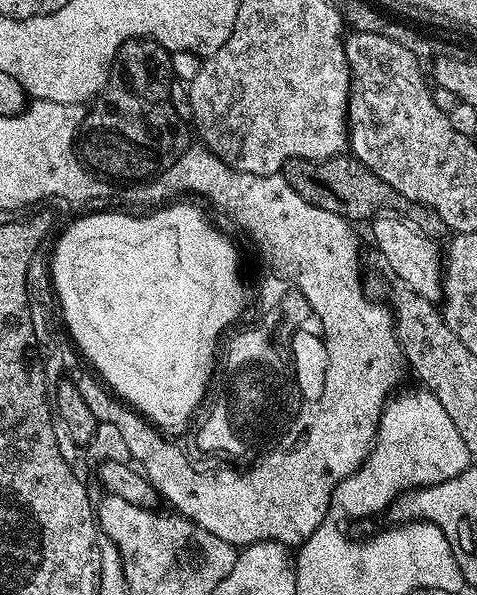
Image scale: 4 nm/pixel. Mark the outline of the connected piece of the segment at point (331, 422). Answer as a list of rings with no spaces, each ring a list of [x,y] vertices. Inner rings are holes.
[[[191,146],[179,159],[182,164],[174,168],[174,172],[178,172],[178,188],[188,188],[195,197],[203,196],[208,203],[215,204],[228,219],[234,220],[239,229],[243,229],[246,220],[250,220],[250,228],[258,224],[258,232],[266,232],[266,244],[274,244],[274,252],[286,252],[286,256],[291,256],[299,270],[294,282],[297,291],[310,304],[311,313],[318,316],[324,331],[330,332],[330,360],[334,360],[334,372],[330,372],[330,380],[326,380],[326,396],[322,396],[322,404],[318,404],[318,408],[304,410],[284,455],[264,460],[254,468],[251,475],[208,478],[207,475],[199,476],[186,468],[181,451],[171,443],[158,440],[135,413],[126,408],[118,408],[118,404],[112,403],[106,392],[102,392],[102,381],[97,375],[82,376],[82,381],[77,384],[78,389],[84,403],[90,407],[92,414],[96,414],[100,424],[111,424],[116,426],[116,430],[120,430],[130,451],[130,460],[137,465],[142,475],[148,477],[159,497],[165,503],[167,500],[171,504],[167,505],[177,515],[186,517],[193,524],[199,524],[204,530],[208,530],[208,534],[216,534],[216,538],[224,538],[224,542],[235,546],[255,544],[261,540],[300,546],[314,533],[316,526],[322,524],[326,509],[330,507],[330,500],[334,497],[334,487],[351,476],[366,460],[366,455],[374,447],[374,436],[378,433],[378,419],[382,417],[382,409],[399,387],[397,384],[402,376],[402,368],[404,372],[404,357],[394,329],[394,317],[389,307],[366,295],[362,286],[360,256],[358,260],[358,236],[354,233],[355,225],[345,216],[312,206],[312,202],[300,198],[300,194],[296,194],[296,190],[288,186],[281,174],[257,176],[241,172],[231,164],[224,163],[215,152],[205,146]]]

